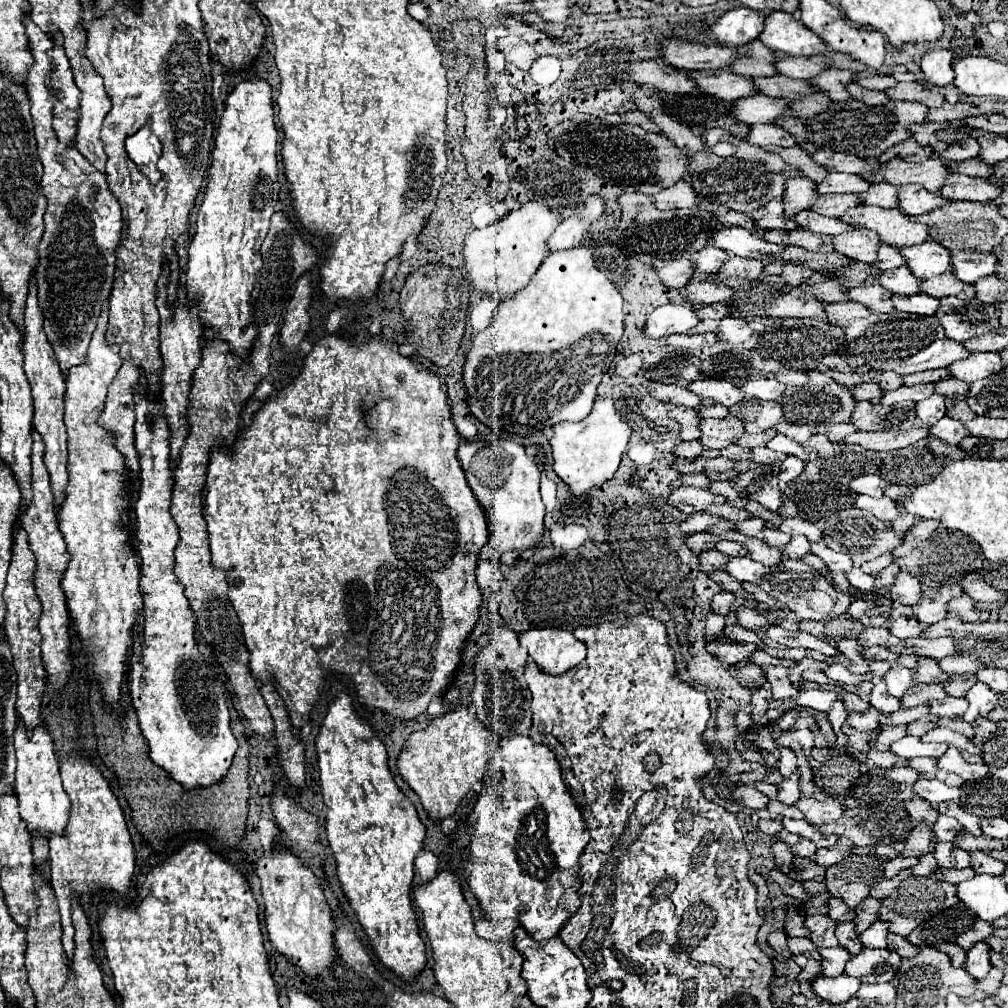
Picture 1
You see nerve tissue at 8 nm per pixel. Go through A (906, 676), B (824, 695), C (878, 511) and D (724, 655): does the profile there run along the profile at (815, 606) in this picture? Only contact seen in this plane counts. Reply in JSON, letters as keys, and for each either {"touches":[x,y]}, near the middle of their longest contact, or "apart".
{"A":"apart","B":"apart","C":"apart","D":"apart"}

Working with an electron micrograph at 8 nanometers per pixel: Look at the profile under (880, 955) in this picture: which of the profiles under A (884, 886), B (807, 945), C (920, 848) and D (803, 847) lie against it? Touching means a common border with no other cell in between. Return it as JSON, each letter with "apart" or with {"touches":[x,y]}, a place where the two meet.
{"A":"apart","B":"apart","C":"apart","D":"apart"}

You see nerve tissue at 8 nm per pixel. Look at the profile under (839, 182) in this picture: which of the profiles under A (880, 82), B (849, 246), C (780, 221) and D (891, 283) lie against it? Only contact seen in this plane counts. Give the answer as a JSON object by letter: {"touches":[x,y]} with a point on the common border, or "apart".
{"A":"apart","B":"apart","C":"apart","D":"apart"}

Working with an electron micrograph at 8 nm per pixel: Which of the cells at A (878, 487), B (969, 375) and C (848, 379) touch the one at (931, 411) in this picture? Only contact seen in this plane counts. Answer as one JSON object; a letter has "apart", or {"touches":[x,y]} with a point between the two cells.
{"A":"apart","B":"apart","C":"apart"}

